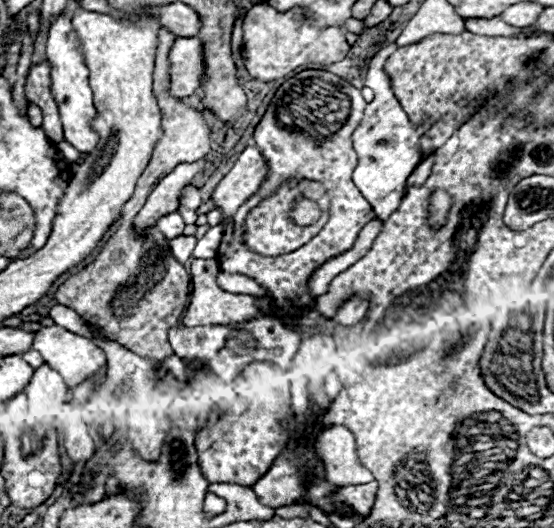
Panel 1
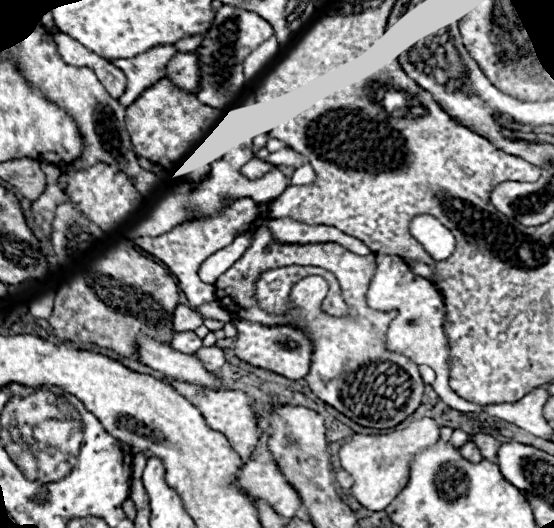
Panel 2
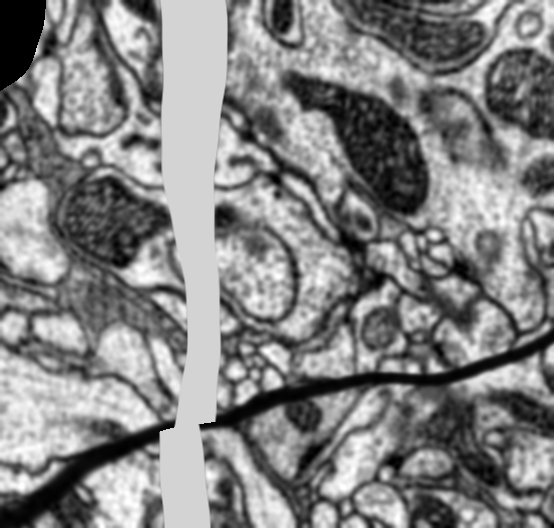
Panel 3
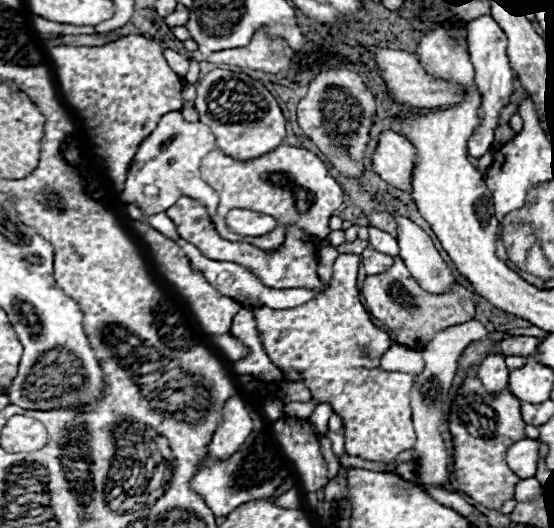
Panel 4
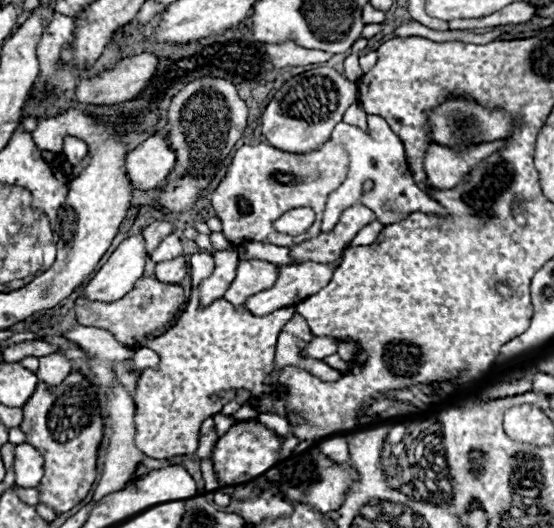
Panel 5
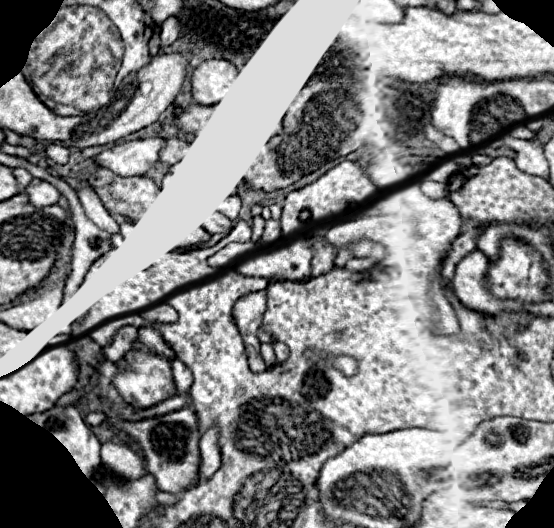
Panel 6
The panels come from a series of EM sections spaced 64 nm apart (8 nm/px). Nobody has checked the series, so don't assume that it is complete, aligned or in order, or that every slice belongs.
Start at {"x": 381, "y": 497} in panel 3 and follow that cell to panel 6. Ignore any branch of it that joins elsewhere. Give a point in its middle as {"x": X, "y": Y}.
{"x": 39, "y": 193}

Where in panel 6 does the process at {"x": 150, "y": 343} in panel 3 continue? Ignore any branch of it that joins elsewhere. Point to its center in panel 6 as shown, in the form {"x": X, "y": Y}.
{"x": 127, "y": 159}

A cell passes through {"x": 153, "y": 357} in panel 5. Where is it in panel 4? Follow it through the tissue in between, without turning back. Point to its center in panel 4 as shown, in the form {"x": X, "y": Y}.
{"x": 397, "y": 359}

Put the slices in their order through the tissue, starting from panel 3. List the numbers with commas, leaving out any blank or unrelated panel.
3, 1, 2, 4, 5, 6

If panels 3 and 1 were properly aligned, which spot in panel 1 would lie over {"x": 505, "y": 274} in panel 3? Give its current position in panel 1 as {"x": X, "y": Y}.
{"x": 309, "y": 465}

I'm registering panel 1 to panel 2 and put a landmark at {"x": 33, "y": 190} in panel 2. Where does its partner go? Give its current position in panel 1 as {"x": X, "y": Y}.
{"x": 85, "y": 469}

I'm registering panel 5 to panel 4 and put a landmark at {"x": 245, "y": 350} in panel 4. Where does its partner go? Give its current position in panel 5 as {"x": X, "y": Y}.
{"x": 294, "y": 351}

